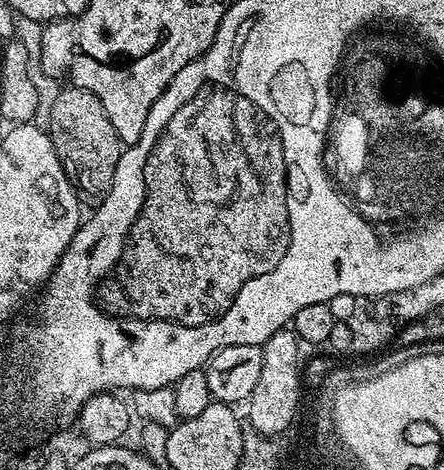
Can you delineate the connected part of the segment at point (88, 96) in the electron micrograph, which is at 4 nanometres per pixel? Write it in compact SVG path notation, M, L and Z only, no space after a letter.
M63 88L51 102L45 129L51 135L51 143L61 160L63 171L76 191L84 199L102 199L113 184L113 172L117 172L117 164L125 147L117 136L117 128L113 128L109 116L105 116L101 100L97 100L97 96L85 88Z

